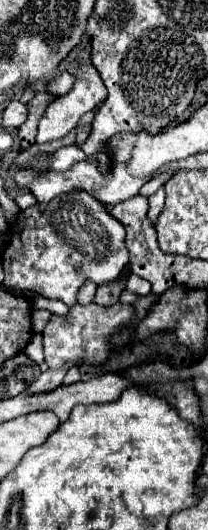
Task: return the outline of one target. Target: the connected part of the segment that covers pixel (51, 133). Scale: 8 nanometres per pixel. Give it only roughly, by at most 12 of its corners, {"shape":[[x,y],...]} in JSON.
{"shape":[[80,63],[74,85],[40,119],[36,143],[66,137],[86,111],[106,99],[92,65]]}

